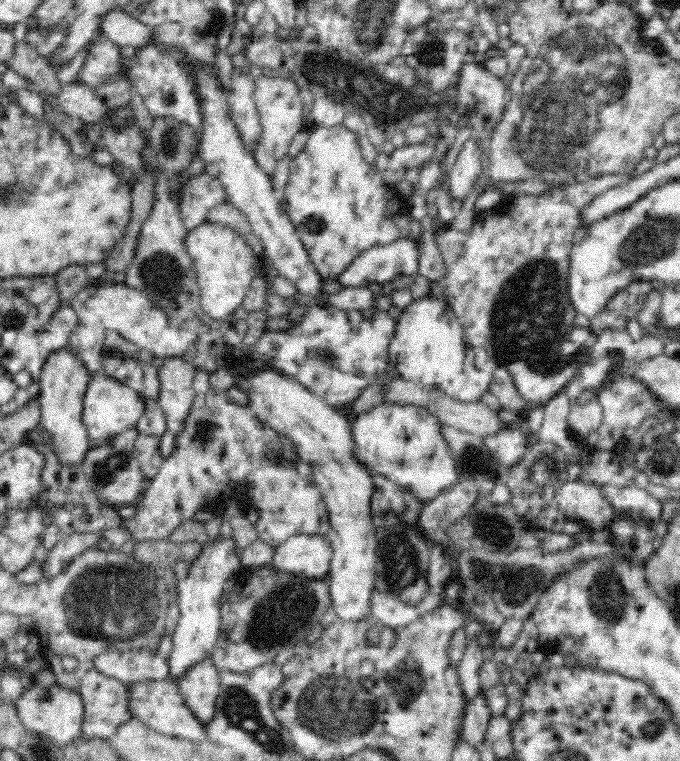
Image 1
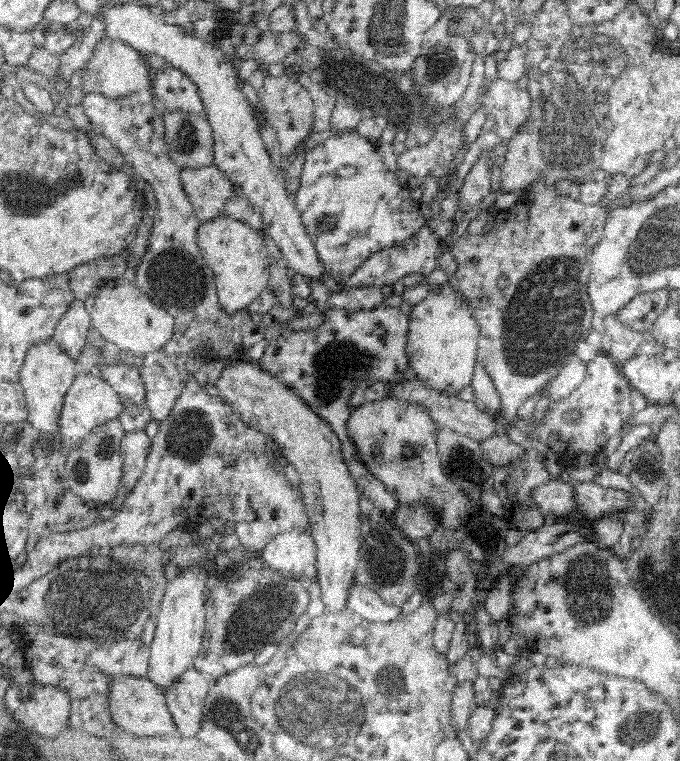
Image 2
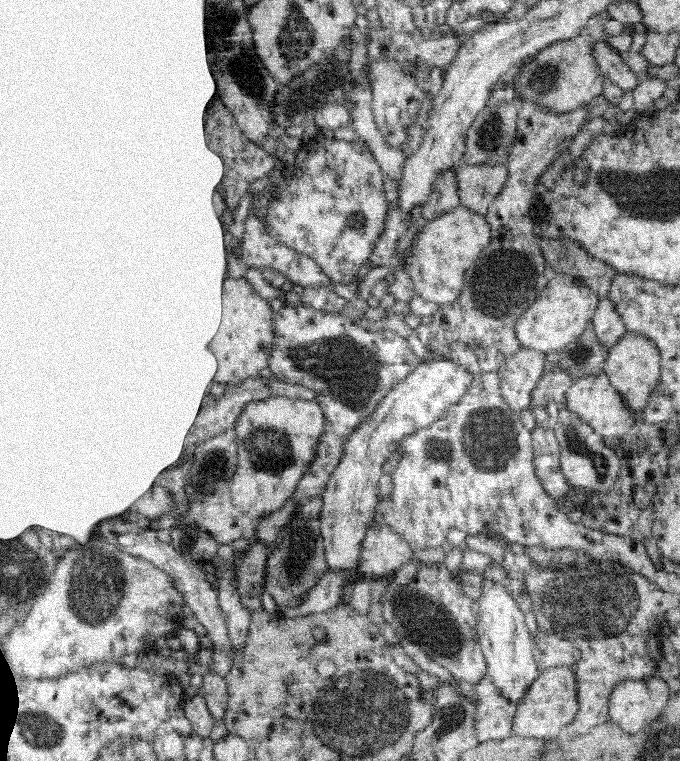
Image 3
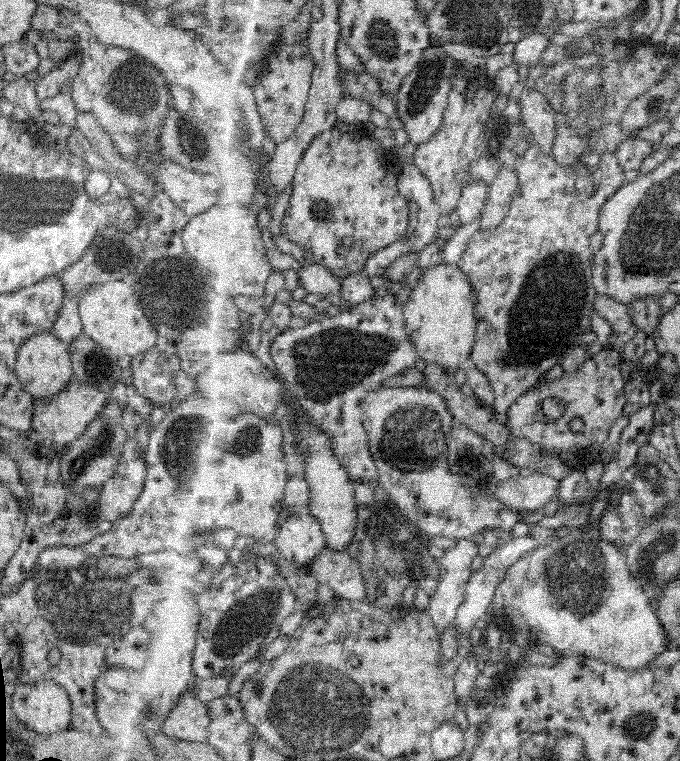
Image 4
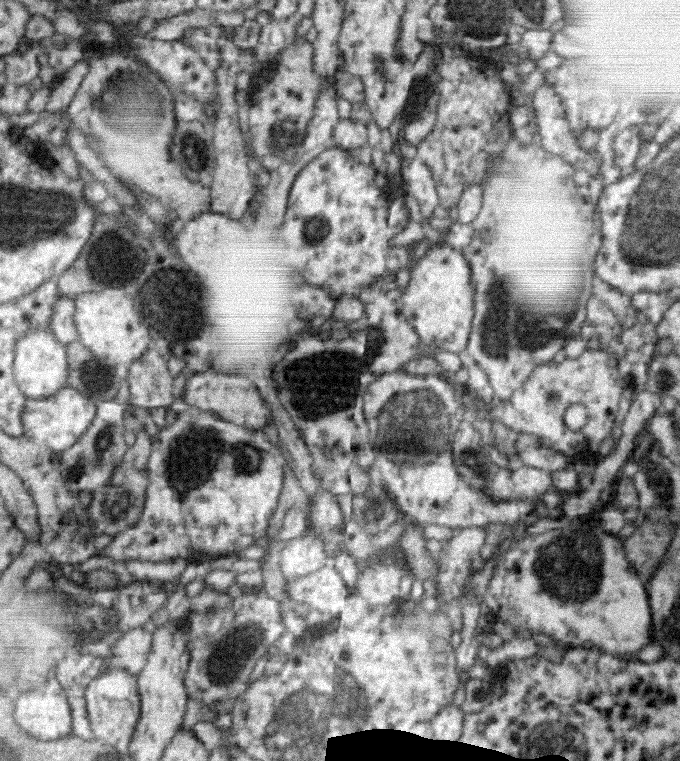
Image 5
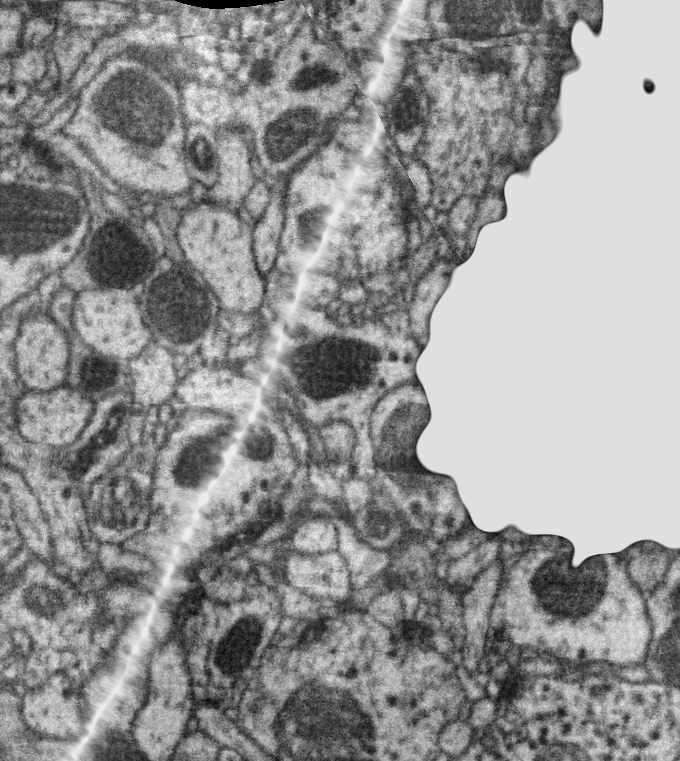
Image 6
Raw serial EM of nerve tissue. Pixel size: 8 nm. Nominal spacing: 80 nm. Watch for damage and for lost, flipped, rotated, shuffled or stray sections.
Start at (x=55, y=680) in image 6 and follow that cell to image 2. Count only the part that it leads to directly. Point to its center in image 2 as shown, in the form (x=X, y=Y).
(x=45, y=711)

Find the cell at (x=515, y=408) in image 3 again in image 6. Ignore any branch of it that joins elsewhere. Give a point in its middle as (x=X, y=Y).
(x=155, y=377)

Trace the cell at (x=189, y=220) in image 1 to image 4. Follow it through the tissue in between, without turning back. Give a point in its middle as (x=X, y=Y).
(x=196, y=192)

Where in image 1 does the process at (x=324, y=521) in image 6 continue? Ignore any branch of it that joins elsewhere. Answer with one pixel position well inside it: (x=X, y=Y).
(x=306, y=556)

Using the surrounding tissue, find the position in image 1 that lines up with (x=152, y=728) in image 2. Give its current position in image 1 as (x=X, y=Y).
(x=167, y=728)

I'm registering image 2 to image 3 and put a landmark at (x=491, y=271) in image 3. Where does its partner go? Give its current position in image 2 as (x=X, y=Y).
(x=188, y=271)

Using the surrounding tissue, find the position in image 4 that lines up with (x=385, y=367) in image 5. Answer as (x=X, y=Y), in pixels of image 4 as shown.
(x=384, y=376)

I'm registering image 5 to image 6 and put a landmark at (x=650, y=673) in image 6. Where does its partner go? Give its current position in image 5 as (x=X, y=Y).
(x=643, y=655)

